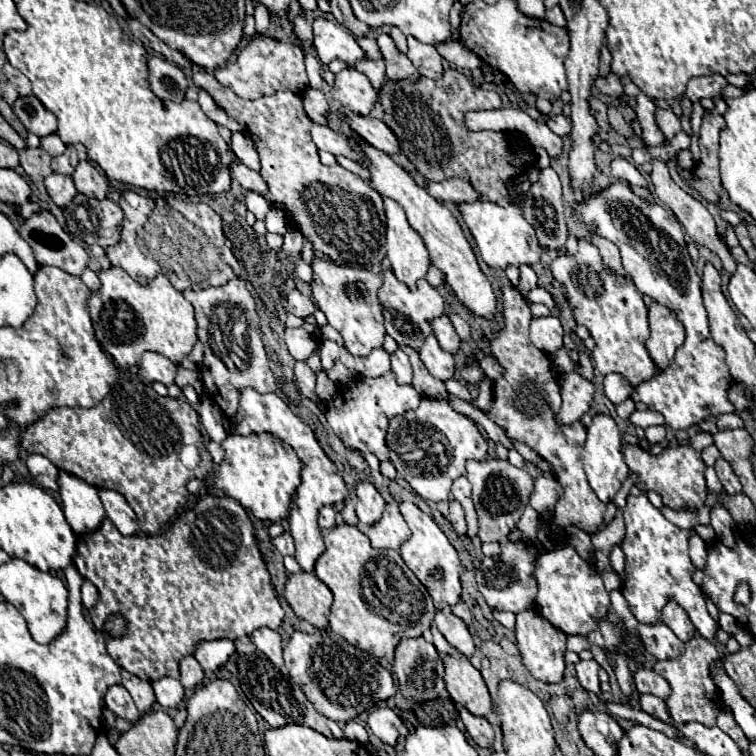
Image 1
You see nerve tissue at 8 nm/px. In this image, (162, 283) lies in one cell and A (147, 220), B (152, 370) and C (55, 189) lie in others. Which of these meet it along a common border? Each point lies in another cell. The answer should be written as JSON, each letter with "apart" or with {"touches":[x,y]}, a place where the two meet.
{"A":{"touches":[150,281]},"B":{"touches":[160,354]},"C":"apart"}

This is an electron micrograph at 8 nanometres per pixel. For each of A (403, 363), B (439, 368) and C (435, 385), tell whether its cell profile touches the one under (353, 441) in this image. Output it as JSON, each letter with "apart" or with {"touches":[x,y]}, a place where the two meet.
{"A":{"touches":[397,380]},"B":"apart","C":{"touches":[416,391]}}

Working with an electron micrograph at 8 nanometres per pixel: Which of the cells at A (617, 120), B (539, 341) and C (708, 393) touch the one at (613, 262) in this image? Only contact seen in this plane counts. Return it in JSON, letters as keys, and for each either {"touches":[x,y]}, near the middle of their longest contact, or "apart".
{"A":"apart","B":"apart","C":{"touches":[616,248]}}

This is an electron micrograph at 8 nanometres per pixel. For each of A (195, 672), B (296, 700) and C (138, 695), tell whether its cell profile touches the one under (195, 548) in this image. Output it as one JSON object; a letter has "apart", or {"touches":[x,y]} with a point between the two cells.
{"A":{"touches":[179,664]},"B":{"touches":[254,630]},"C":{"touches":[136,675]}}

